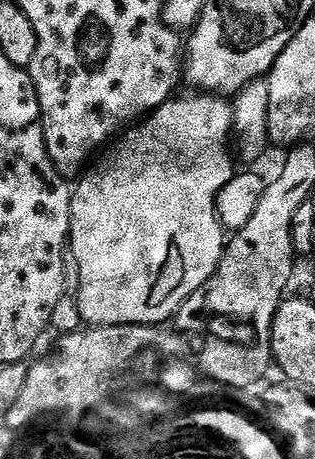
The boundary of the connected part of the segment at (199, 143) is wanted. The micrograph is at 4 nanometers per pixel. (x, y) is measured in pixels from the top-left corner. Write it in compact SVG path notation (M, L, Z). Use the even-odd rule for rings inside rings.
M198 92L195 98L175 97L154 111L141 124L127 129L121 135L118 147L99 166L91 165L77 179L70 199L70 240L68 243L72 262L78 265L78 314L83 323L93 326L132 325L154 326L174 317L186 301L209 282L222 259L222 251L228 241L227 231L218 219L218 197L220 192L234 179L236 158L232 153L232 131L234 107L225 97Z

